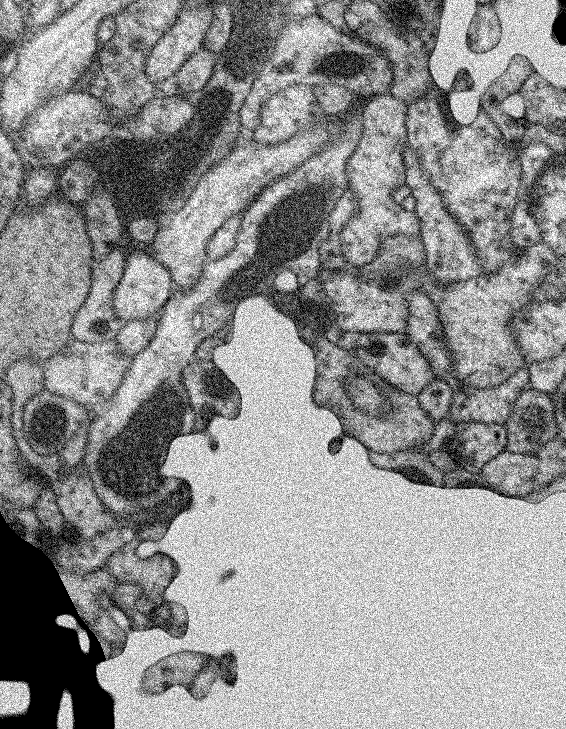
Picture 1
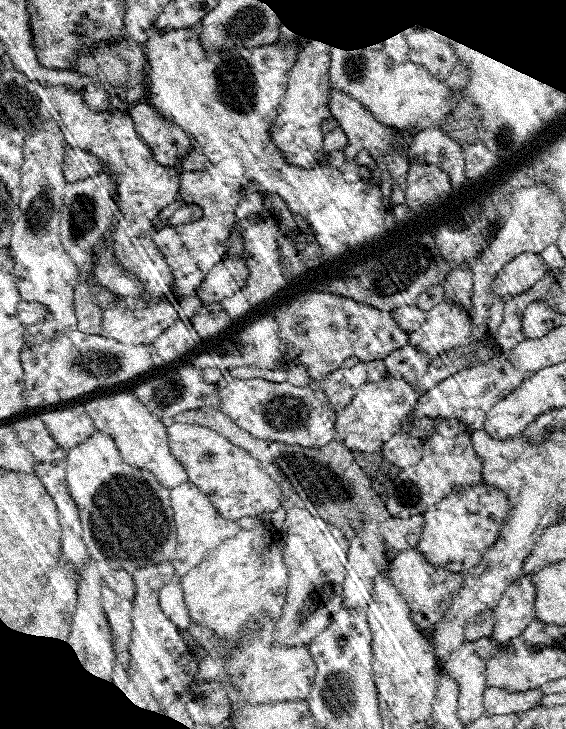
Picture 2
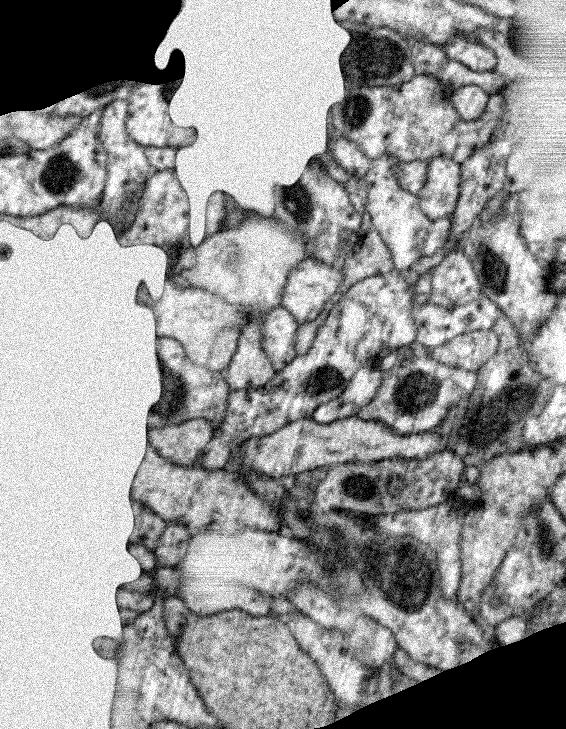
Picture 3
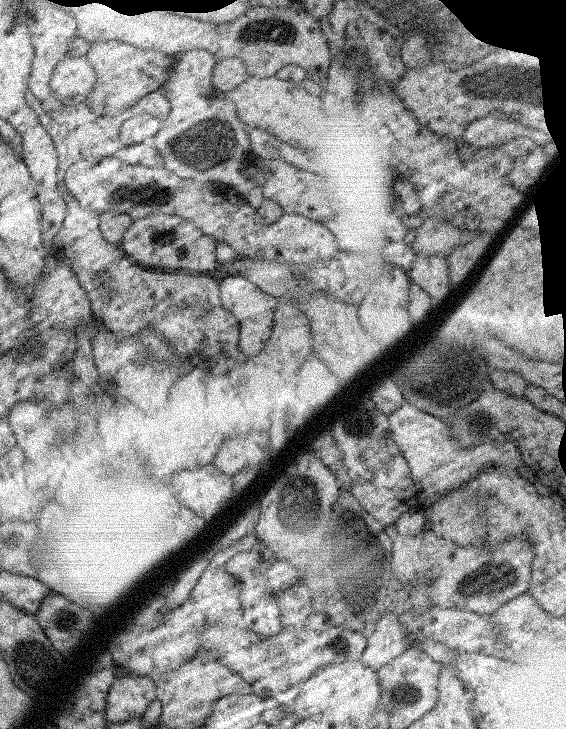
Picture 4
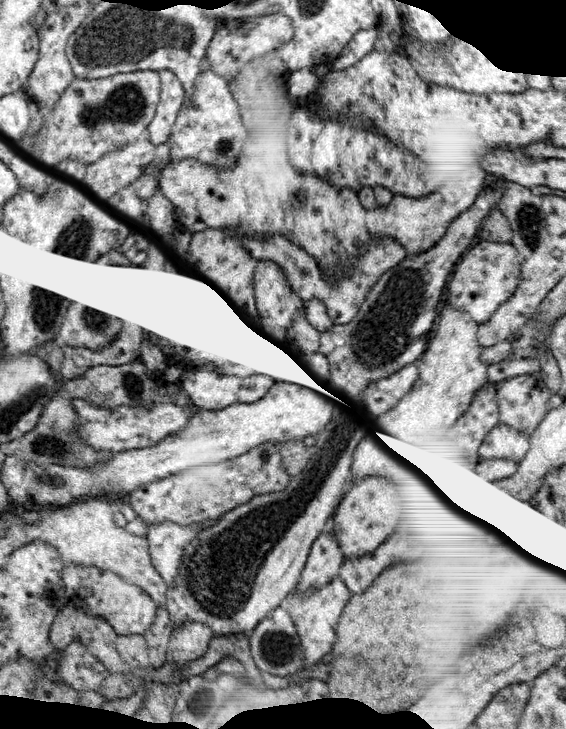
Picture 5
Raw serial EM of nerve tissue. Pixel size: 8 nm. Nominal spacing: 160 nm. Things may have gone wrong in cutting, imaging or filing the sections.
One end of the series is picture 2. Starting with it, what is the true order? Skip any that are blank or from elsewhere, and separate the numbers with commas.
2, 4, 3, 5, 1

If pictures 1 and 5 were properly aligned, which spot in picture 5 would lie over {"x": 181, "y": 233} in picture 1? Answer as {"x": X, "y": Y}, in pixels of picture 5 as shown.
{"x": 414, "y": 435}

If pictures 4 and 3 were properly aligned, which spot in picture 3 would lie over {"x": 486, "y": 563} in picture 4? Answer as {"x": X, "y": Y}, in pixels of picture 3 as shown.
{"x": 530, "y": 537}

